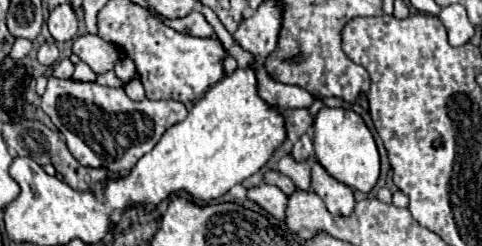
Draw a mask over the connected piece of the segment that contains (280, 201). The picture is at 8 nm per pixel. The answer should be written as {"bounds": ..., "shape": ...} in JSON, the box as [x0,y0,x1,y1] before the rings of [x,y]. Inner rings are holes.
{"bounds":[248,182,288,220],"shape":[[[262,182],[260,186],[254,186],[248,190],[248,198],[260,204],[266,212],[270,212],[274,218],[284,220],[286,218],[286,208],[288,208],[288,196],[272,184]]]}

